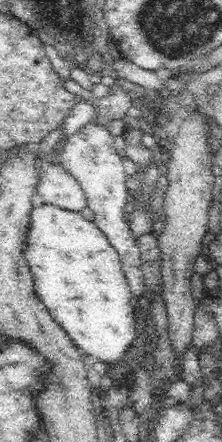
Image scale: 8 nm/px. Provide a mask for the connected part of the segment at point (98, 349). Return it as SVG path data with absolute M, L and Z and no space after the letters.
M43 203L33 207L30 214L27 235L26 259L30 266L34 289L47 306L49 314L63 326L63 330L73 338L77 348L89 354L89 360L117 362L123 358L131 343L137 338L134 305L131 292L121 270L121 261L109 239L93 221L88 221L81 213Z

